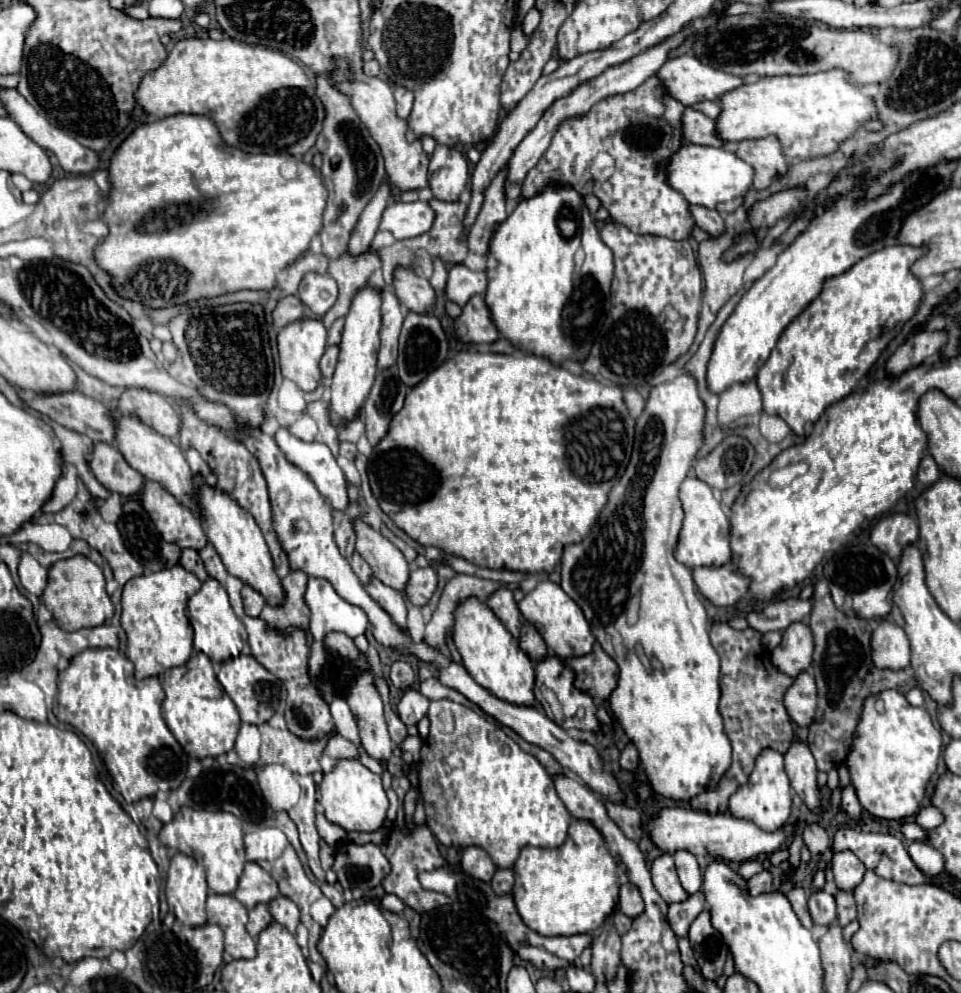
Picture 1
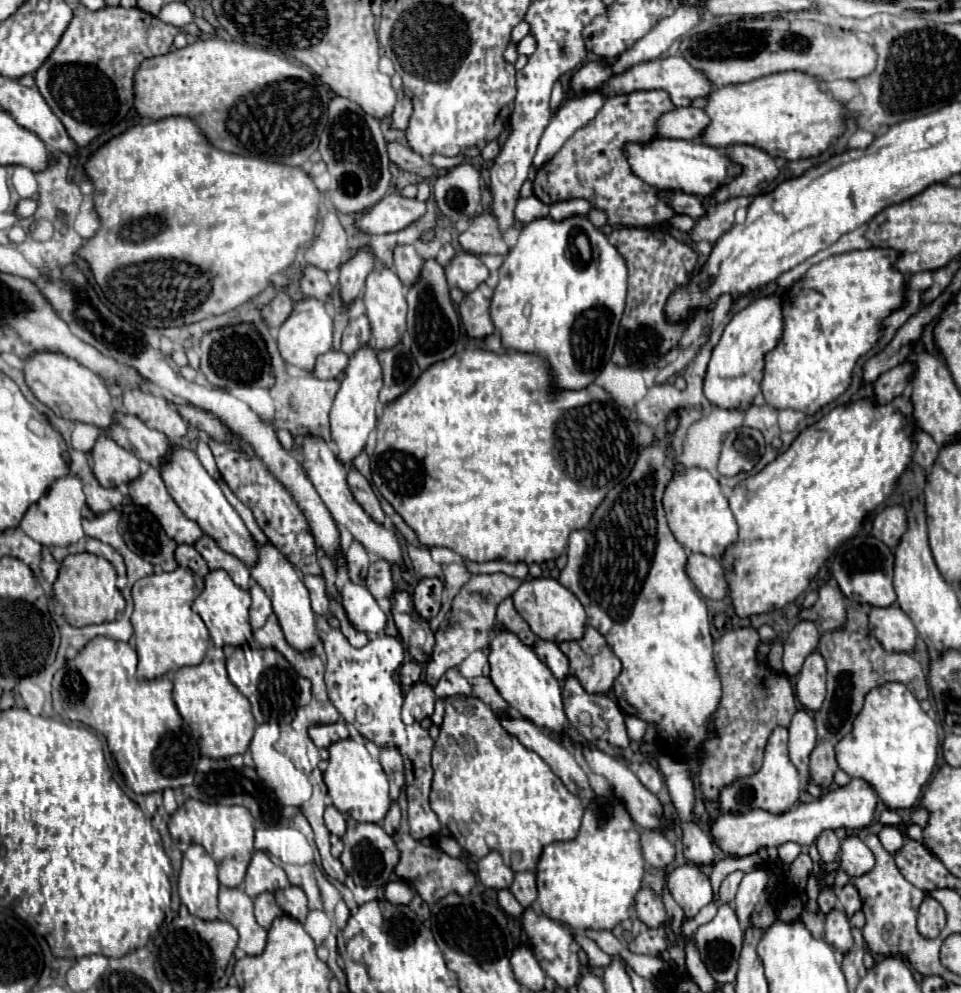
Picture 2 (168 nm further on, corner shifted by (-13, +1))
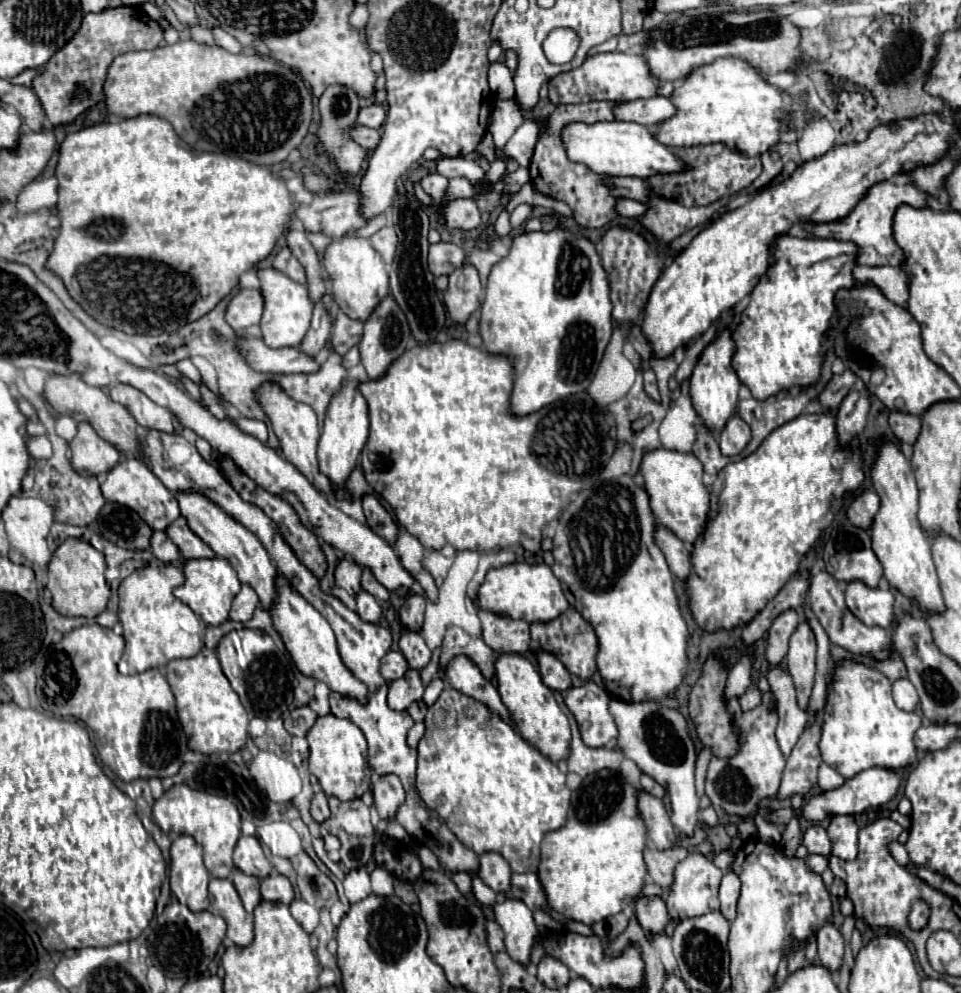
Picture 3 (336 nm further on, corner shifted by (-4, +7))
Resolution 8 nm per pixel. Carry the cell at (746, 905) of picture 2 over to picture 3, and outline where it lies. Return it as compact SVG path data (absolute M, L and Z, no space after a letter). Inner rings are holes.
M727 872L719 886L719 910L729 922L735 920L735 906L739 900L739 892L741 892L741 880L737 878L737 874Z

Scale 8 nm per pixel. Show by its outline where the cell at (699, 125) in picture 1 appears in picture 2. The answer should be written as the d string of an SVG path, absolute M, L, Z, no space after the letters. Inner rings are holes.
M686 106L686 108L676 108L672 112L666 112L658 120L658 132L664 138L698 140L708 124L710 124L710 118L704 110Z

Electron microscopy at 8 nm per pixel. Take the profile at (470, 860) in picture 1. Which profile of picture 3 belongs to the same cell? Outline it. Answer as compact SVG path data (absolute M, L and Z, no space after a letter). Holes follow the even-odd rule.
M485 852L481 856L481 866L479 866L479 878L483 884L487 884L493 892L505 892L509 894L511 890L511 866L507 860L497 854L497 852Z

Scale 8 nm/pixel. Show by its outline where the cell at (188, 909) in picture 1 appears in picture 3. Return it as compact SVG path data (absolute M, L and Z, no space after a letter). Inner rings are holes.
M179 836L171 844L173 866L169 866L169 884L172 894L191 912L207 910L209 872L203 864L203 850L191 836Z

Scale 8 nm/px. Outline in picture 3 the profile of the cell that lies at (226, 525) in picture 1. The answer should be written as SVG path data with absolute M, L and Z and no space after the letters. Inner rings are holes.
M279 576L279 580L277 580L277 598L271 608L271 618L273 618L277 632L281 634L283 642L285 642L295 666L299 668L299 672L303 676L315 678L317 682L325 682L331 692L337 692L345 698L353 698L357 702L367 702L367 686L361 680L357 680L351 674L351 670L343 664L343 660L337 652L335 634L329 626L329 622L305 598L299 596L283 576Z

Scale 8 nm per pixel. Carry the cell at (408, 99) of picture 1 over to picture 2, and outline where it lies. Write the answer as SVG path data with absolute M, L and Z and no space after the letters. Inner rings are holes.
M404 96L404 98L398 100L398 104L392 112L392 128L406 130L410 116L412 116L412 100L408 96Z

